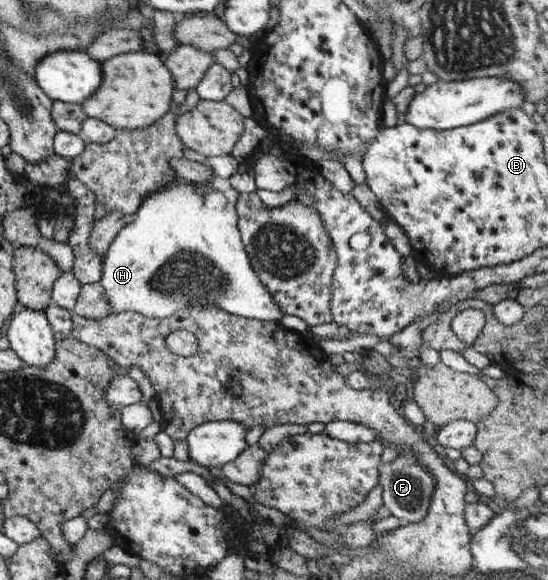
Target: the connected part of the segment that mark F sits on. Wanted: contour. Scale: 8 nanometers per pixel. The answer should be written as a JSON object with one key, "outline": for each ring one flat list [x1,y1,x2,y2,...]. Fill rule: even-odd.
{"outline":[[400,454,390,462,381,462,378,466,378,483,382,487,382,506,390,515,398,518,401,524,420,522,424,518,430,495,434,491,434,478,422,464,414,462,412,456]]}

